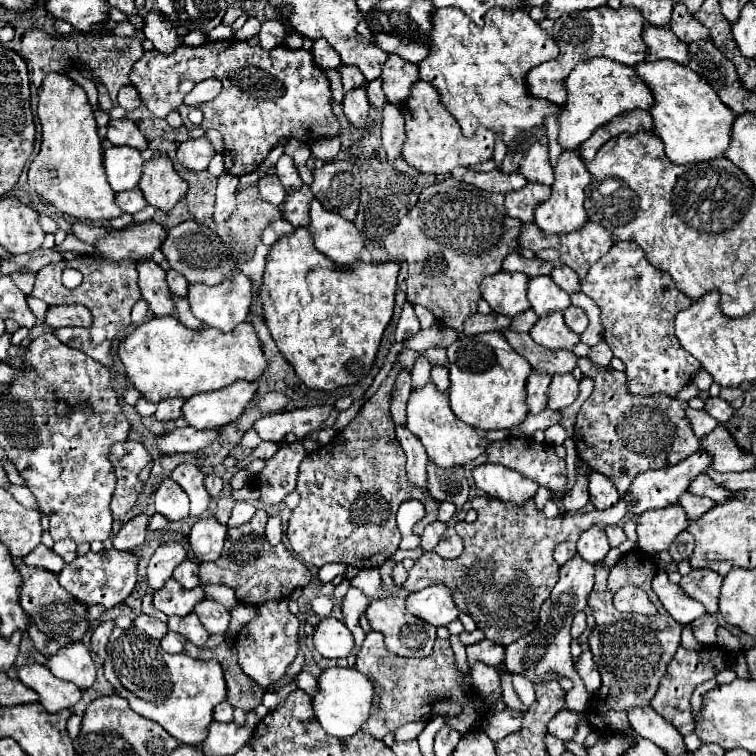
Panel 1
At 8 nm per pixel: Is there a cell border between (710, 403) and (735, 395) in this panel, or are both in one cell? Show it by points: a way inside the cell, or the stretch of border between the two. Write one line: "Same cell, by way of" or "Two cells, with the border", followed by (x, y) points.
Two cells, with the border (719, 397), (723, 398), (723, 400), (726, 400), (734, 408), (734, 410)

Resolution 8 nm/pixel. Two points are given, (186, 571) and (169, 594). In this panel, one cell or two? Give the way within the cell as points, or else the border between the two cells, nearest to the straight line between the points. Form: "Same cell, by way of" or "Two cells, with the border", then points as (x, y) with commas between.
Two cells, with the border (172, 577), (175, 578), (175, 580), (179, 582), (181, 586), (184, 586), (188, 589), (194, 588), (195, 586), (200, 586)

